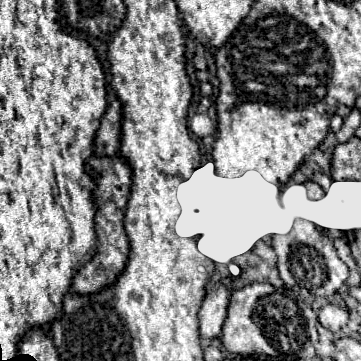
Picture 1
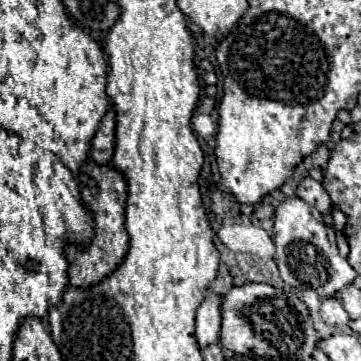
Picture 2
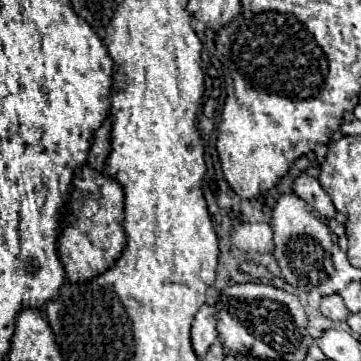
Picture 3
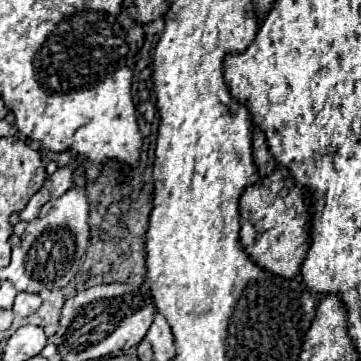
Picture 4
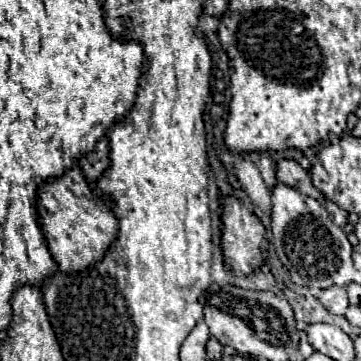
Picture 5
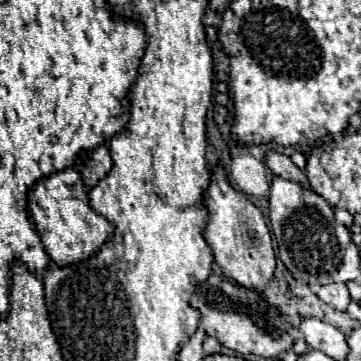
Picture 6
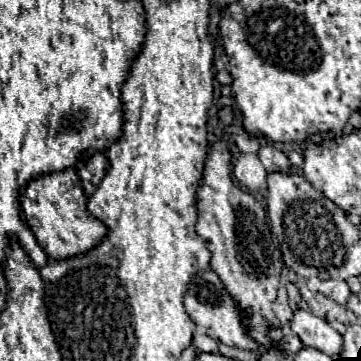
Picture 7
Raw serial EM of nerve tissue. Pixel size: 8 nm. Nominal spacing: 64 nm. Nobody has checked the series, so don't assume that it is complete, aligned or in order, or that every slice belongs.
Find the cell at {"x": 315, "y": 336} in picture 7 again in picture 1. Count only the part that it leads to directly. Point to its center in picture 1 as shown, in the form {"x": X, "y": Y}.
{"x": 349, "y": 354}

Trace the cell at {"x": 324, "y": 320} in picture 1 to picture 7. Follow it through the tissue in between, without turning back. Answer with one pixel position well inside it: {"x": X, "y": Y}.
{"x": 338, "y": 292}

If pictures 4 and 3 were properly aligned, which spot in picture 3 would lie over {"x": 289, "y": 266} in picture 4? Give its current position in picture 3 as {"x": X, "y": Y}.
{"x": 71, "y": 266}

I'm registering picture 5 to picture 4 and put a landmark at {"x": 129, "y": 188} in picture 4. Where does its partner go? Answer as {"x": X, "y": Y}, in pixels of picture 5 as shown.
{"x": 231, "y": 188}

